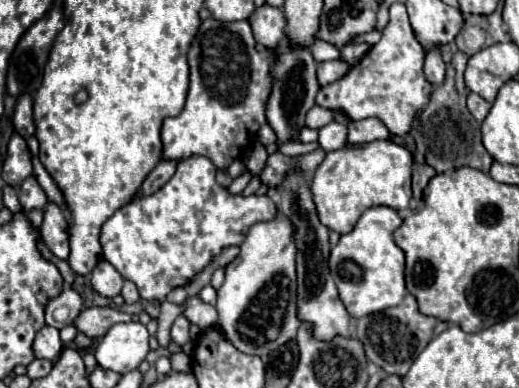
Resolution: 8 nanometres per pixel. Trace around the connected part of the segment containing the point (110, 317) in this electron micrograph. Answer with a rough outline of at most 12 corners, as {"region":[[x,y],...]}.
{"region":[[92,306],[78,314],[74,326],[88,338],[104,336],[130,316],[114,308]]}

